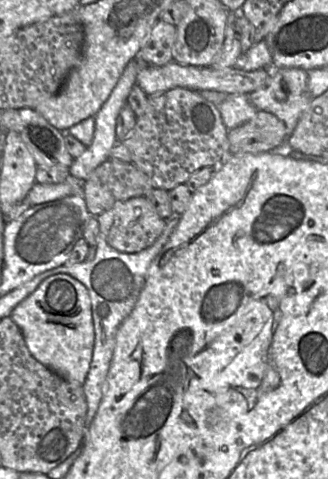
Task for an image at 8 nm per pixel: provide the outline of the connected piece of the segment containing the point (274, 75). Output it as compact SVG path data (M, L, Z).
M271 67L269 74L266 86L247 96L257 110L271 112L284 122L287 142L312 100L308 89L308 71Z

